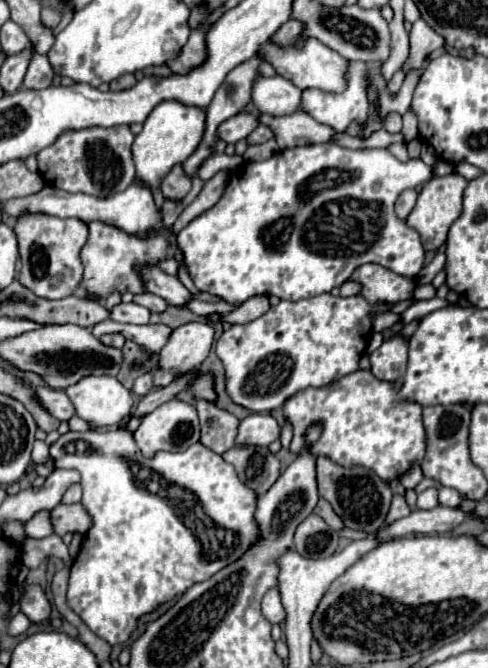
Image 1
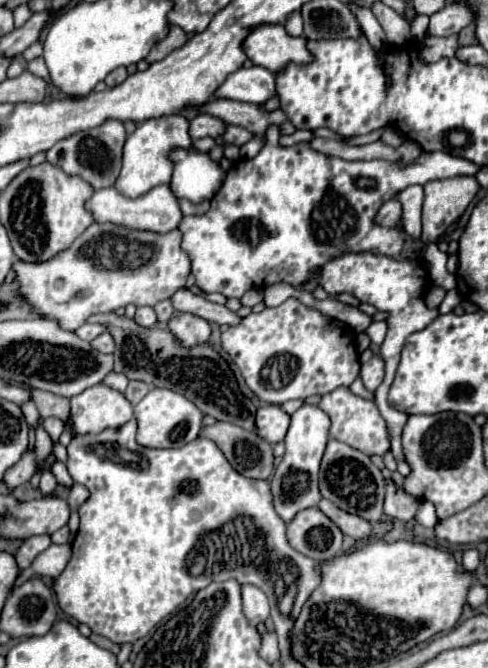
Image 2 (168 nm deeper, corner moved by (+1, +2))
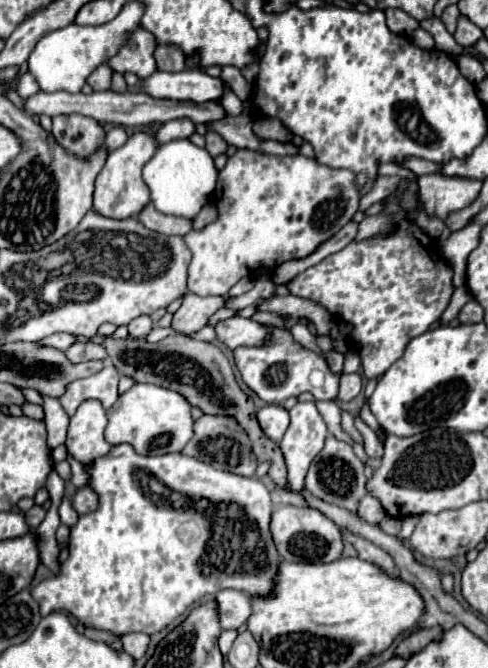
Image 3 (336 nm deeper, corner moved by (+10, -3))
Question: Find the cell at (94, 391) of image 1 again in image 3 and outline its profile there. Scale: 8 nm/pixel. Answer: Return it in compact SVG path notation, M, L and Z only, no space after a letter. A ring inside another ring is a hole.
M97 400L83 402L69 424L65 442L69 454L85 466L91 466L91 462L101 456L107 456L111 446L103 438L105 426L107 412L101 406L101 402Z

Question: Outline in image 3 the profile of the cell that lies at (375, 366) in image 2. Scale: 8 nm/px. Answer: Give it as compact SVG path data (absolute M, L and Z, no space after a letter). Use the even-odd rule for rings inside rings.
M343 374L339 378L339 396L337 400L341 402L351 402L359 392L361 392L361 376L359 374Z

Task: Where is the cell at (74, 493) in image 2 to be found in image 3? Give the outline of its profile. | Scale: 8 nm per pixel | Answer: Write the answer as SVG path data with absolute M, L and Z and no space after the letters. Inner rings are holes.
M85 486L85 488L79 488L77 494L73 496L73 508L79 512L79 514L87 514L87 512L93 512L97 510L97 494L93 488Z

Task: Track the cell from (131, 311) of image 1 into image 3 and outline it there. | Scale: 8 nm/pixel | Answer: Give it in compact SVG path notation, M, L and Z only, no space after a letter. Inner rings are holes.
M139 316L129 324L129 336L133 338L145 338L153 328L153 322L149 316Z

